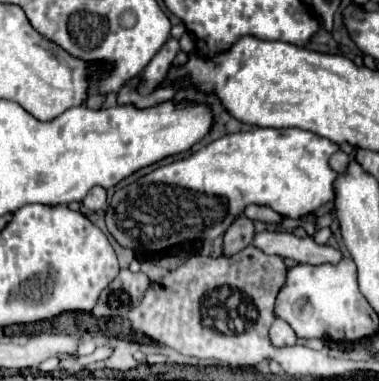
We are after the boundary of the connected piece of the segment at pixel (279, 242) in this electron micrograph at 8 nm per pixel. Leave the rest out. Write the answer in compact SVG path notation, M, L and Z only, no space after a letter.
M280 231L256 233L252 245L268 255L280 255L284 259L292 259L296 263L308 263L308 265L322 265L322 263L336 265L342 259L342 253L338 249L328 245L318 245L312 237L300 239L292 233L280 233Z

